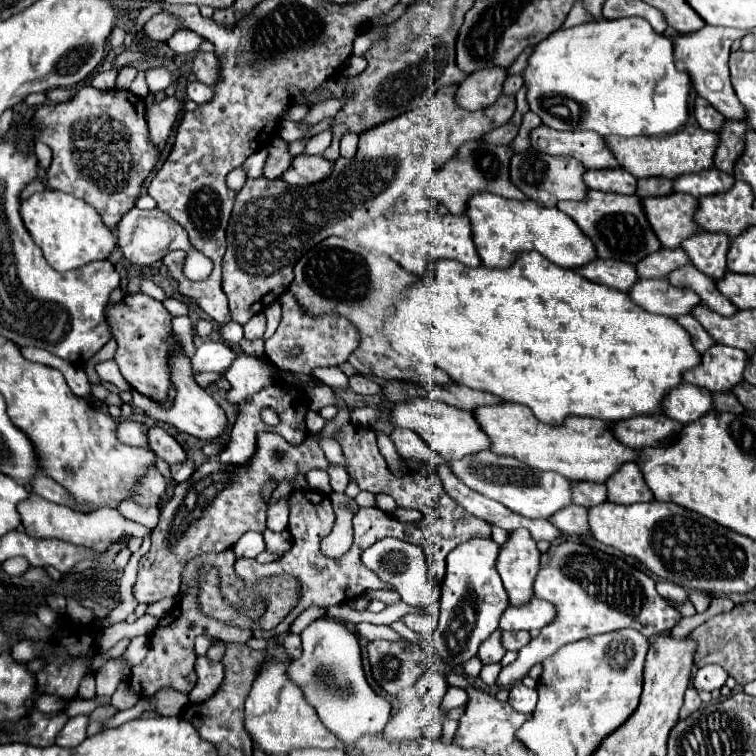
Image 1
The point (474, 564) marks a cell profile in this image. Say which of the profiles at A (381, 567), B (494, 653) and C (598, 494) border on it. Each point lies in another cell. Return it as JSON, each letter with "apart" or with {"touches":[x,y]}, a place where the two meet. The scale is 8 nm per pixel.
{"A":{"touches":[440,595]},"B":{"touches":[484,640]},"C":"apart"}

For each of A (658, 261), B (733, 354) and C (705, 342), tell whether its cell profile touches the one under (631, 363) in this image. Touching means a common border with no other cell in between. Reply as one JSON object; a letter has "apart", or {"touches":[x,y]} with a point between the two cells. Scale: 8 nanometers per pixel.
{"A":"apart","B":{"touches":[694,368]},"C":{"touches":[689,334]}}

